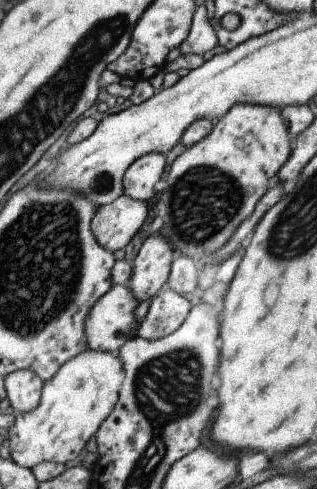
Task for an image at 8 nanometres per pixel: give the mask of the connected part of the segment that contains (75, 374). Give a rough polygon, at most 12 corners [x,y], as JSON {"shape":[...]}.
{"shape":[[86,348],[14,414],[10,460],[26,469],[81,454],[109,416],[117,354]]}

